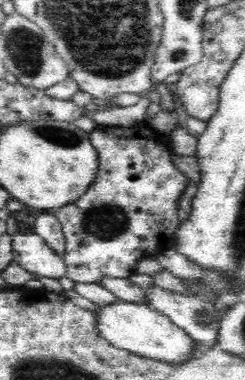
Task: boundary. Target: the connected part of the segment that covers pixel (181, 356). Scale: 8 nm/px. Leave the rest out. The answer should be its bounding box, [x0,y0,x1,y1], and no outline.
[95,299,200,364]

